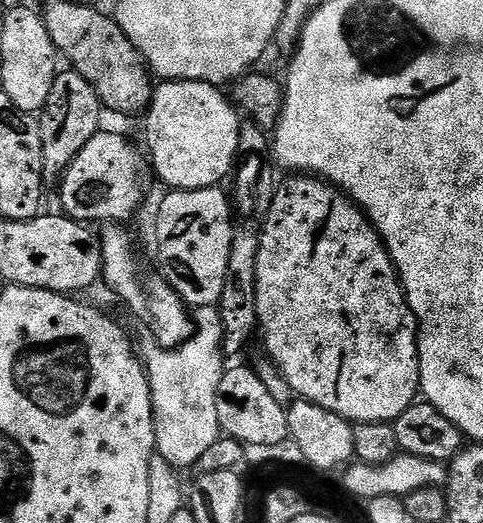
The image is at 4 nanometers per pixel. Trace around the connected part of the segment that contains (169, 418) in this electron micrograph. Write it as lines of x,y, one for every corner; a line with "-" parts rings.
200,306
195,308
193,316
193,333
182,346
162,347
150,332
150,327
136,316
129,316
126,322
127,330
139,358
145,364
148,384
151,387
151,411
154,417
156,452
164,460
169,461
172,467
179,471
186,467
199,464
202,454
214,445
214,441
221,438
220,422
218,421
218,387
226,370
226,356
224,353
224,330
219,308
217,306

